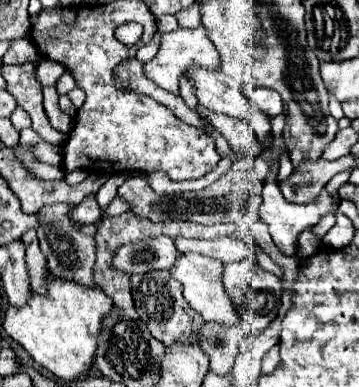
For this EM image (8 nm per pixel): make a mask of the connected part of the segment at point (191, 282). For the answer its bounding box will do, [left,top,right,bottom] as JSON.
[170,253,240,327]

